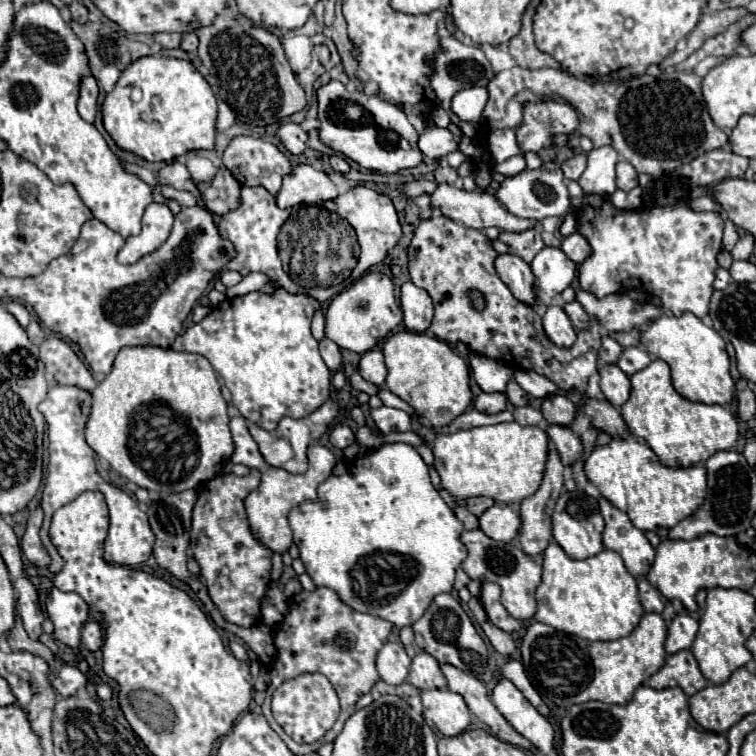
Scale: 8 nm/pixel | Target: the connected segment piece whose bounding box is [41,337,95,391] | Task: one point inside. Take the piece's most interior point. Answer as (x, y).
(60, 360)

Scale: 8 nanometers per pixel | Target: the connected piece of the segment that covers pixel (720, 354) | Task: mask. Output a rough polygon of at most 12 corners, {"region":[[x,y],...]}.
{"region":[[689,311],[641,343],[689,401],[731,403],[727,345]]}

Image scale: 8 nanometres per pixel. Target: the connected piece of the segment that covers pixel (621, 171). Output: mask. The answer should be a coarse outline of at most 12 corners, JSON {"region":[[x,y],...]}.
{"region":[[617,163],[617,187],[631,191],[637,185],[635,167]]}

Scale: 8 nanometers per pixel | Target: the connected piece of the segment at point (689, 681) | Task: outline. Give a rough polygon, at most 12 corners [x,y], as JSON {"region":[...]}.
{"region":[[677,651],[647,683],[681,687],[691,697],[707,685],[693,653]]}

